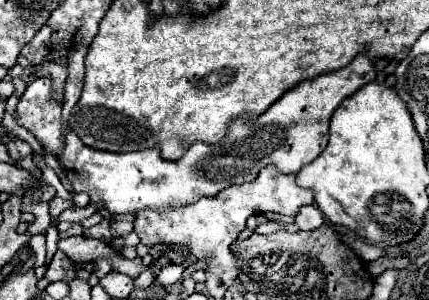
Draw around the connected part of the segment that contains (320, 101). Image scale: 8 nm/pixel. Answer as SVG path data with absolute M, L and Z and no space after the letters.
M358 54L348 66L334 70L332 74L322 74L320 78L312 78L308 82L302 82L300 86L294 86L288 94L282 94L280 100L274 102L274 106L270 106L264 114L260 114L260 118L254 118L252 122L248 120L248 114L236 118L230 128L228 134L224 136L224 142L218 144L204 144L204 142L194 142L188 152L180 158L180 160L164 160L160 156L158 150L138 150L138 152L100 152L96 148L86 146L84 142L80 142L80 138L74 132L66 134L66 142L60 142L60 110L62 104L58 104L54 100L54 90L52 90L52 80L50 78L38 78L34 80L24 96L18 102L18 118L16 122L20 126L24 126L26 130L30 130L38 142L42 144L44 150L50 150L62 164L66 176L72 182L72 192L86 192L90 196L90 202L96 204L104 204L106 210L114 212L114 214L126 214L126 212L140 212L144 208L150 210L168 210L168 206L188 206L192 202L196 202L196 198L202 196L216 196L220 190L240 184L240 182L250 182L252 178L256 178L256 174L264 168L264 166L276 166L282 174L290 174L290 172L298 172L304 164L312 162L328 144L328 126L330 126L330 116L332 112L338 108L338 104L348 98L350 94L354 94L356 90L360 90L364 84L372 82L376 78L374 66L370 64L368 56Z

